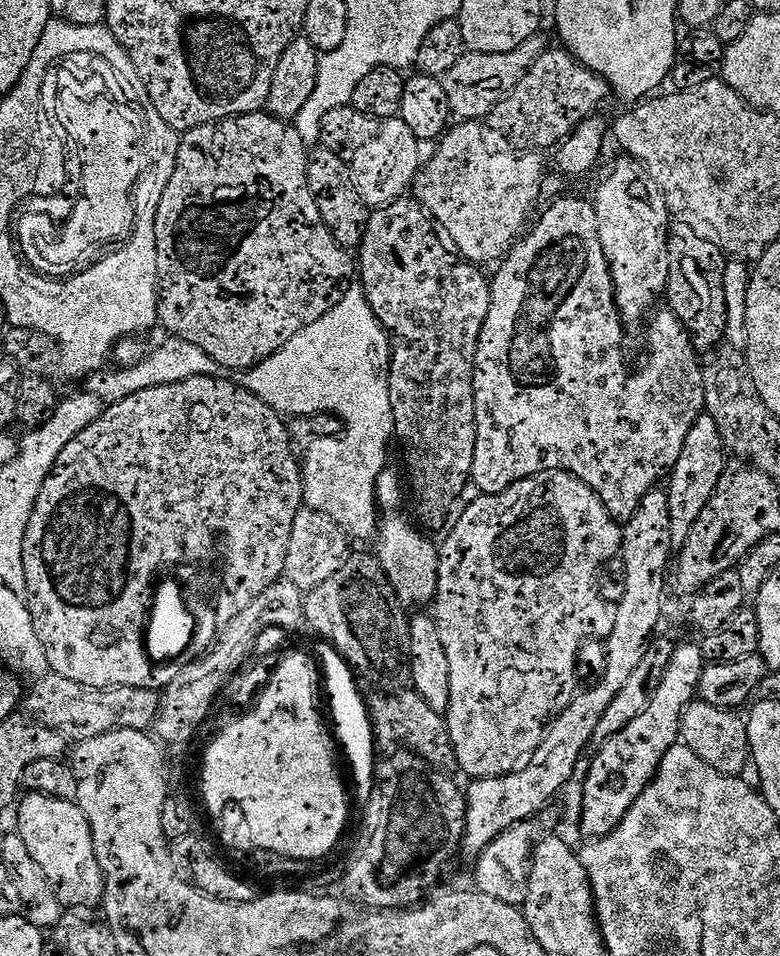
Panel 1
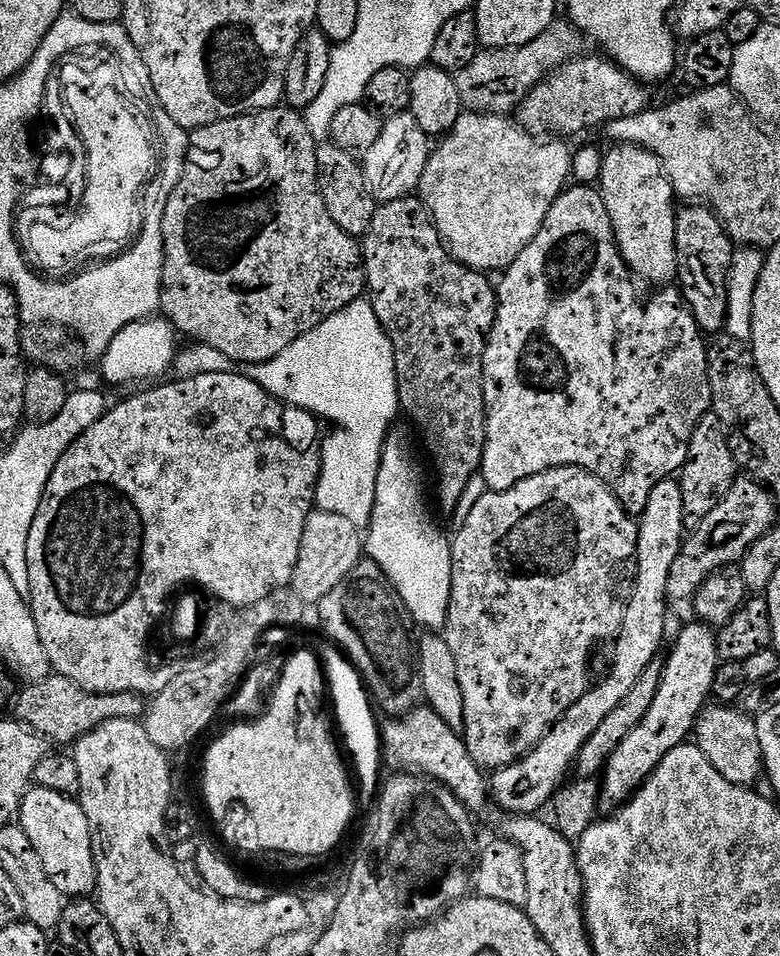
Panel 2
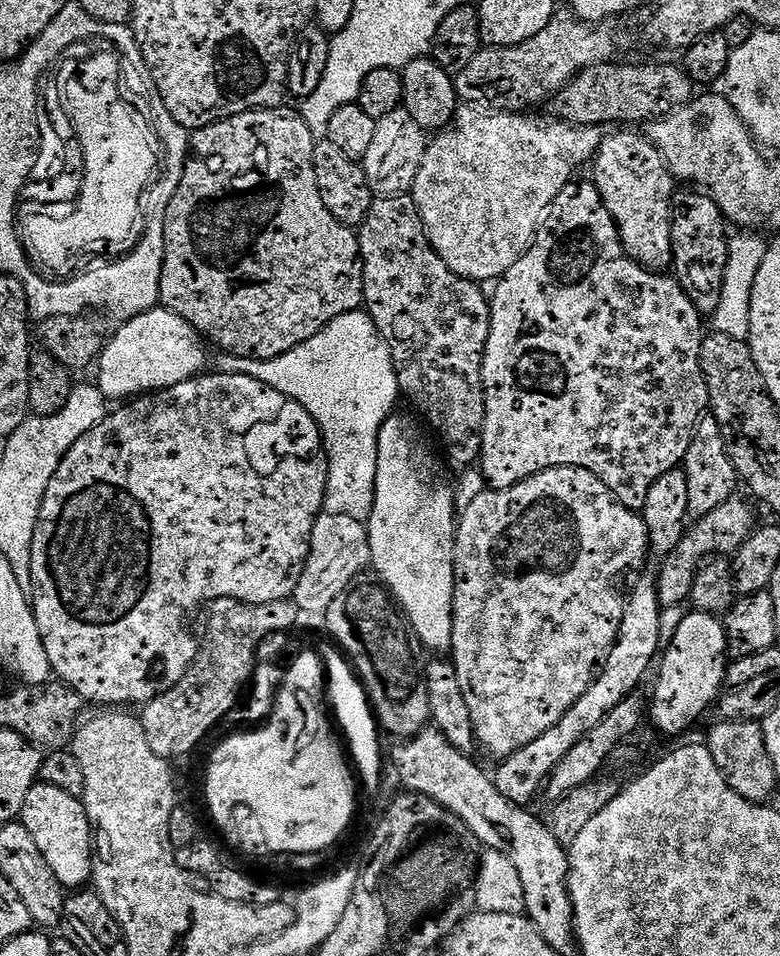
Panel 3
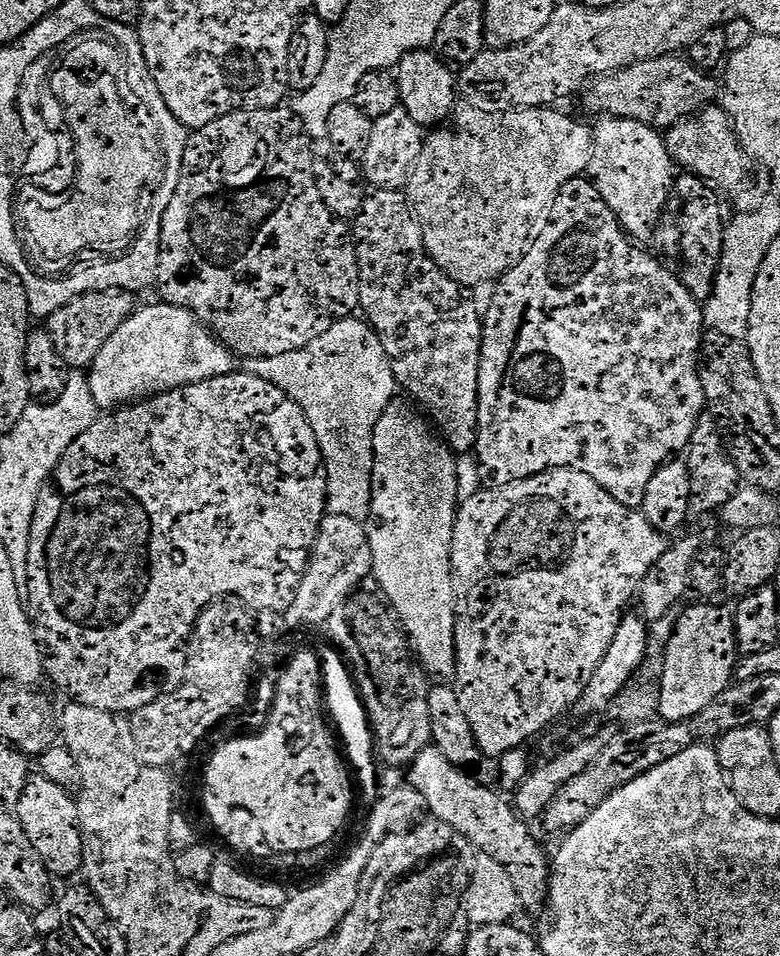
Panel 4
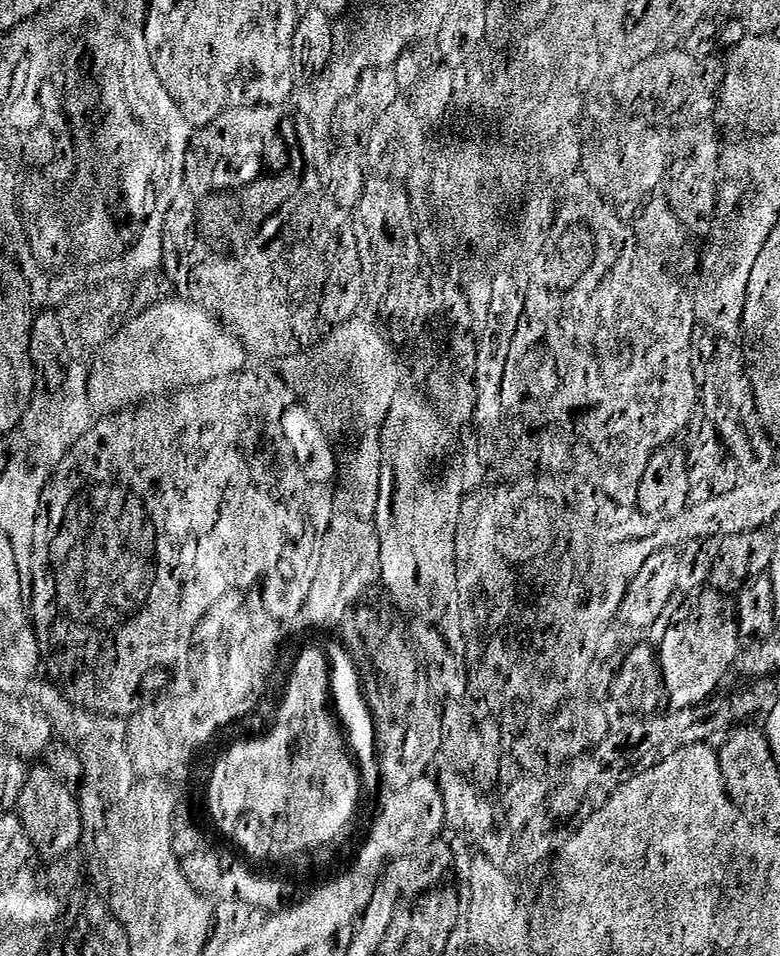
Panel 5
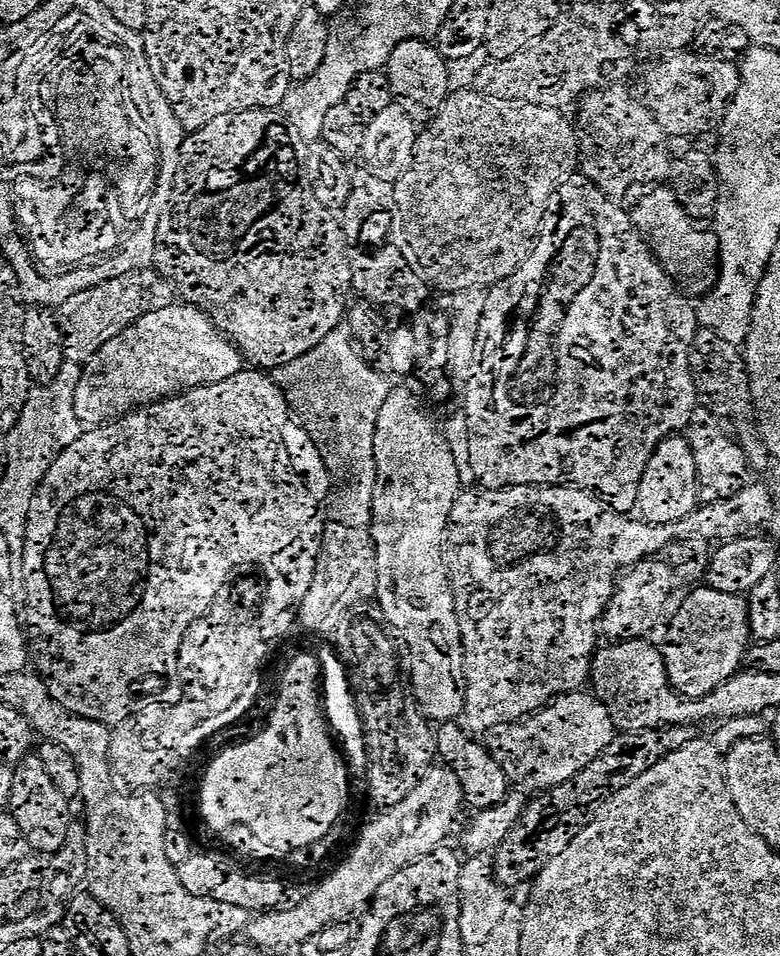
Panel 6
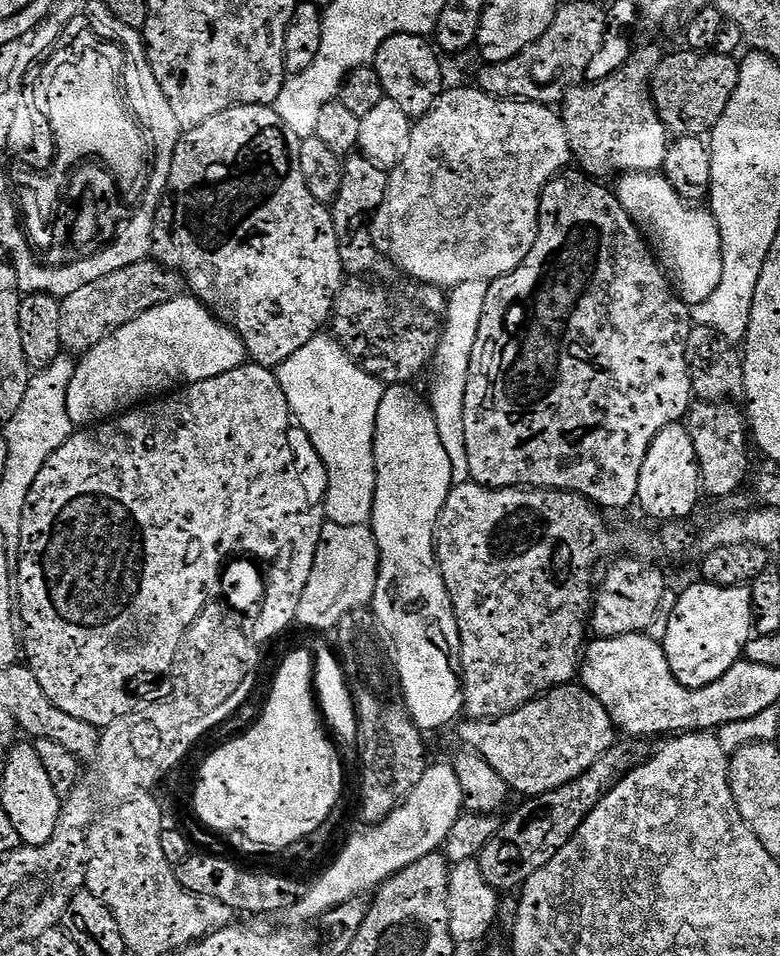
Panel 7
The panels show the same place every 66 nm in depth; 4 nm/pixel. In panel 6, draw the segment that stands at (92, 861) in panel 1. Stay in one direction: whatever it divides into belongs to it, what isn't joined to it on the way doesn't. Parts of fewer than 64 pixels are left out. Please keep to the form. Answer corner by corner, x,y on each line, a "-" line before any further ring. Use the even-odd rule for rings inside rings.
29,754
15,765
12,773
12,803
10,813
26,836
31,851
49,854
58,851
67,842
70,820
70,801
50,782
50,774
42,767
39,755

